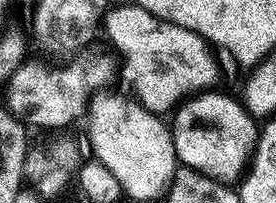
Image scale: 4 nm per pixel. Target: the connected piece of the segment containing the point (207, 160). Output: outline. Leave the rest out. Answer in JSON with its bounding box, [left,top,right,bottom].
[169,89,260,185]

